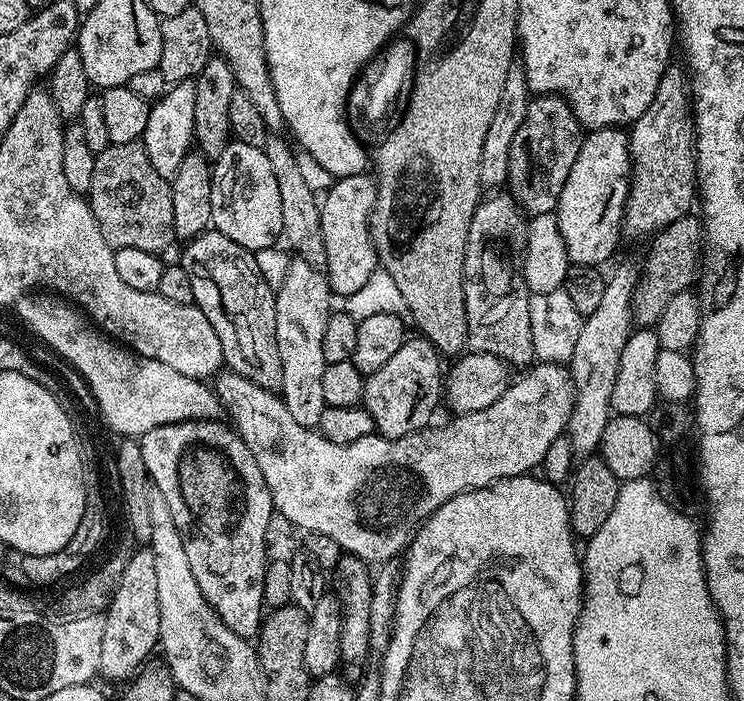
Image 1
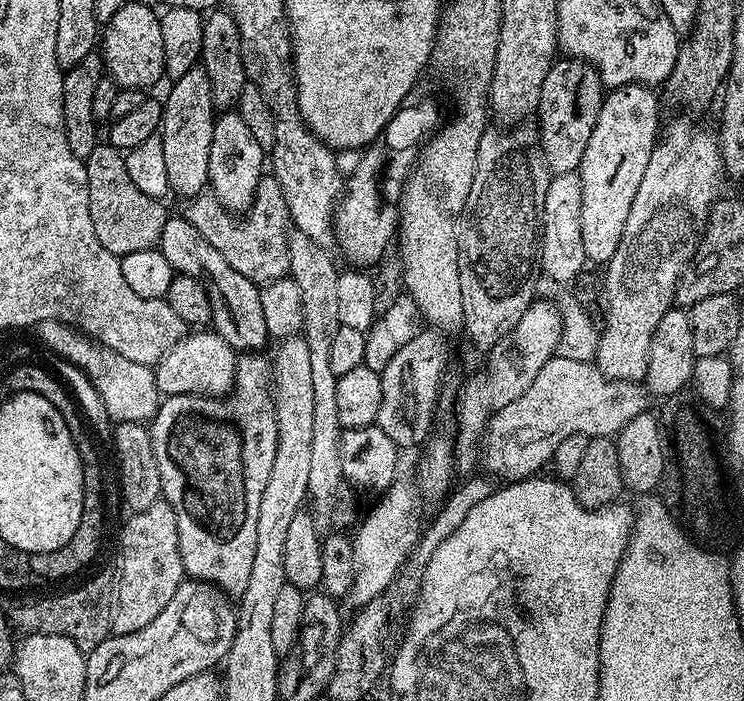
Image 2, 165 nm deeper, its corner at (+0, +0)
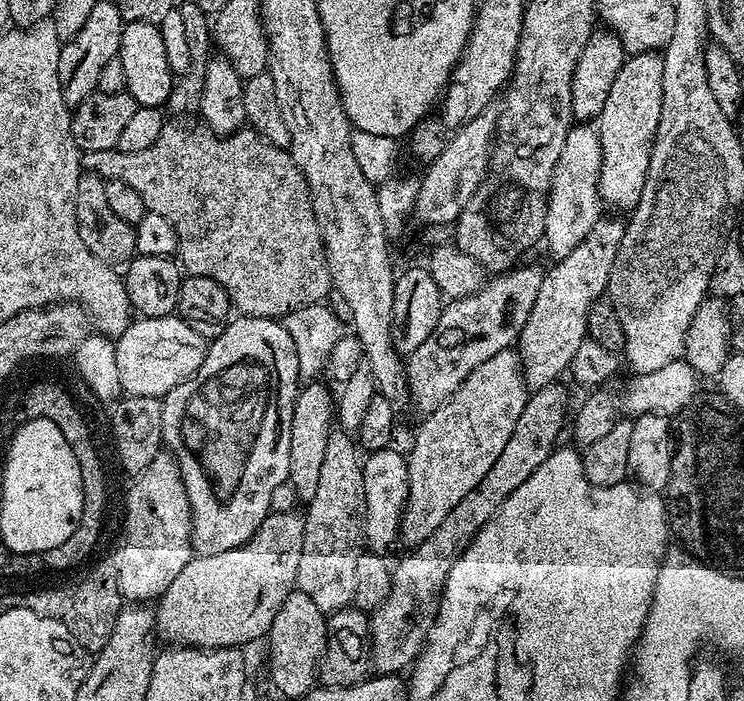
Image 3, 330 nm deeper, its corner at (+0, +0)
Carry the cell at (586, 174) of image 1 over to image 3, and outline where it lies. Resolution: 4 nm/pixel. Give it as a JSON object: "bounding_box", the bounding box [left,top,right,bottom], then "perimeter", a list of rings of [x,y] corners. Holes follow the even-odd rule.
{"bounding_box":[598,52,663,210],"perimeter":[[[654,52],[629,55],[622,70],[618,70],[618,78],[614,78],[614,86],[610,86],[606,106],[602,106],[598,117],[602,146],[602,170],[598,174],[601,205],[631,210],[635,208],[638,198],[642,198],[642,186],[646,186],[658,118],[662,114],[663,65],[663,55]]]}

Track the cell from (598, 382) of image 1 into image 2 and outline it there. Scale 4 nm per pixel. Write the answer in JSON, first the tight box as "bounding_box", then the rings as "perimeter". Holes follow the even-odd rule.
{"bounding_box":[594,120,726,384],"perimeter":[[[676,120],[667,128],[668,125],[657,139],[650,154],[650,162],[646,162],[646,174],[642,174],[634,206],[630,206],[630,215],[626,218],[626,230],[622,230],[622,242],[618,242],[614,258],[608,260],[603,277],[606,300],[608,298],[608,317],[604,324],[602,320],[594,363],[602,370],[602,374],[606,374],[606,378],[625,380],[631,384],[639,384],[644,379],[650,362],[650,342],[654,338],[654,330],[658,322],[662,322],[662,314],[673,307],[680,277],[697,255],[712,205],[722,196],[720,183],[726,180],[720,141],[713,133],[711,136],[702,125],[692,120]]]}

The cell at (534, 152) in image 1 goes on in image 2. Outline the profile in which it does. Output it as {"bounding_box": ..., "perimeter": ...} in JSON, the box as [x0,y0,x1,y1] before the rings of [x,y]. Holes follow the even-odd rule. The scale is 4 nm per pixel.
{"bounding_box":[538,58,606,173],"perimeter":[[[560,58],[552,63],[546,82],[542,82],[538,135],[544,161],[553,173],[576,172],[579,169],[582,154],[586,154],[586,142],[590,142],[590,134],[594,134],[598,110],[602,110],[605,95],[606,89],[591,64],[571,58]]]}

